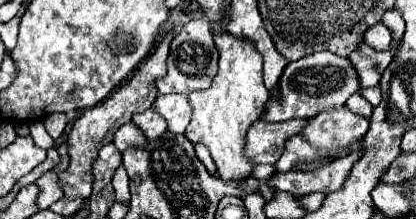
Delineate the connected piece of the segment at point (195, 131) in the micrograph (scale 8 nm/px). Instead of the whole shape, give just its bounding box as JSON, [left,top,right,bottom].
[185,34,271,184]

